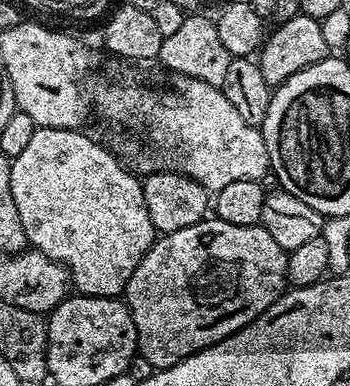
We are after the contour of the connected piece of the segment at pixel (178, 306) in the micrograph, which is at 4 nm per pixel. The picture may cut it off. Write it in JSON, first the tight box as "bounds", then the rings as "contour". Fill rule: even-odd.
{"bounds":[122,216,287,370],"contour":[[[209,216],[190,228],[159,235],[134,268],[122,295],[134,320],[139,357],[150,360],[156,370],[165,370],[194,352],[215,346],[266,312],[285,293],[287,282],[287,253],[261,225],[226,224],[226,220]]]}

